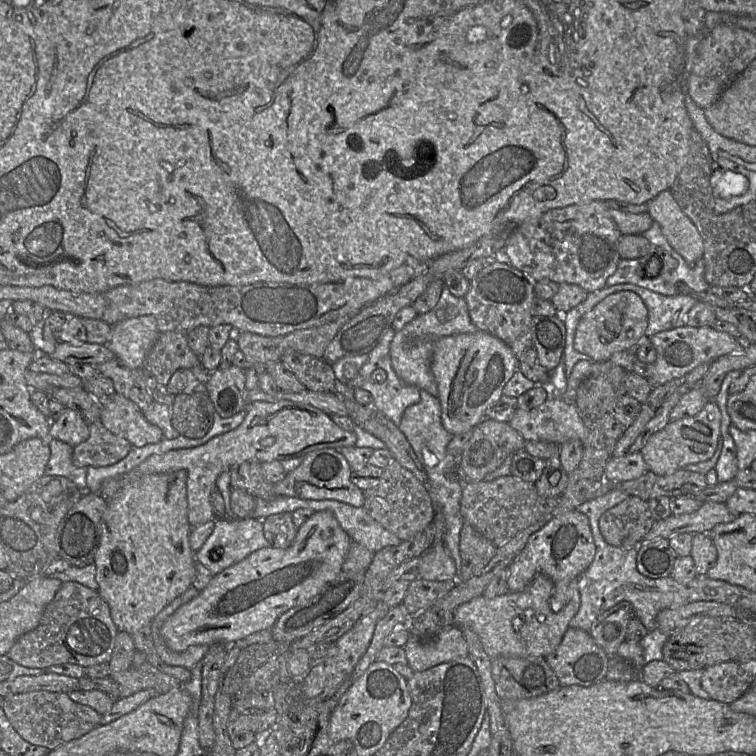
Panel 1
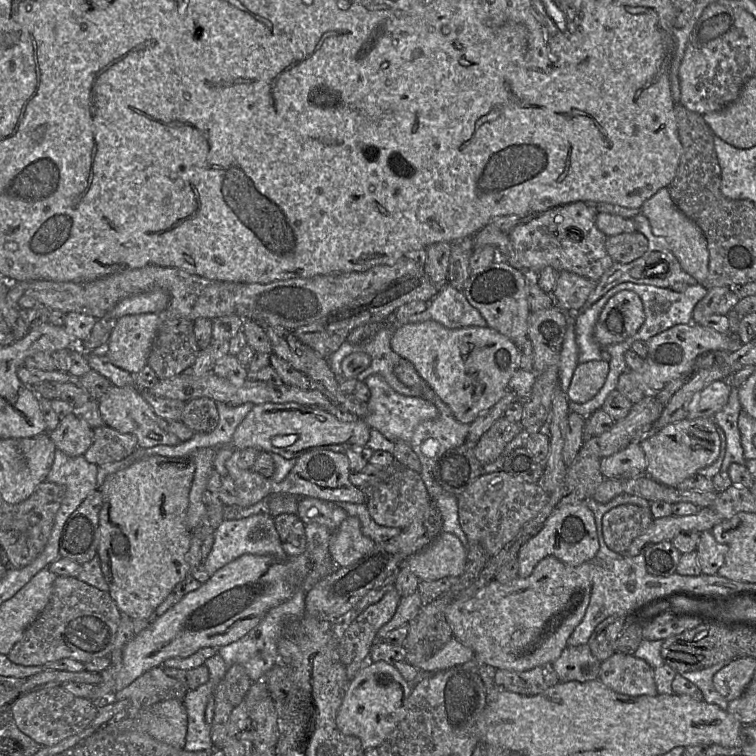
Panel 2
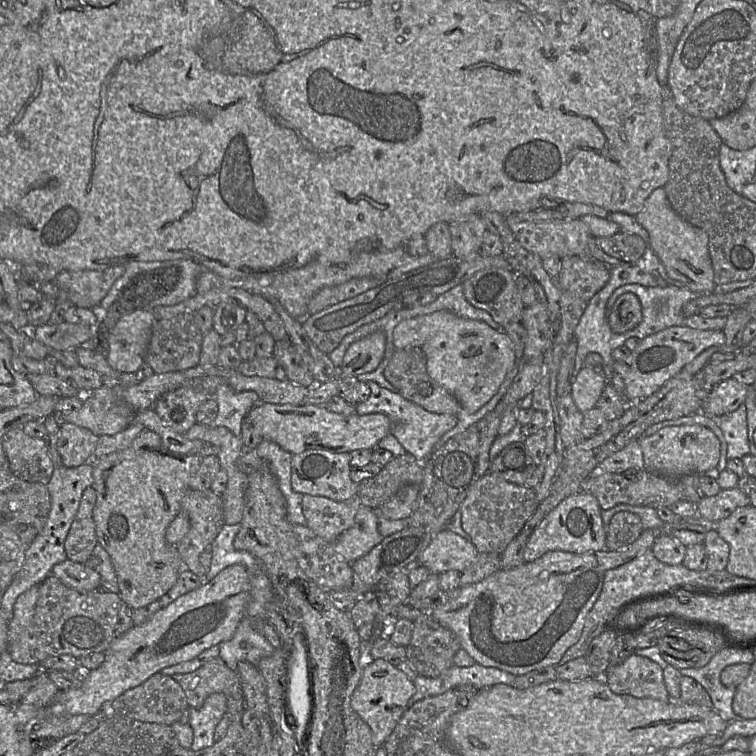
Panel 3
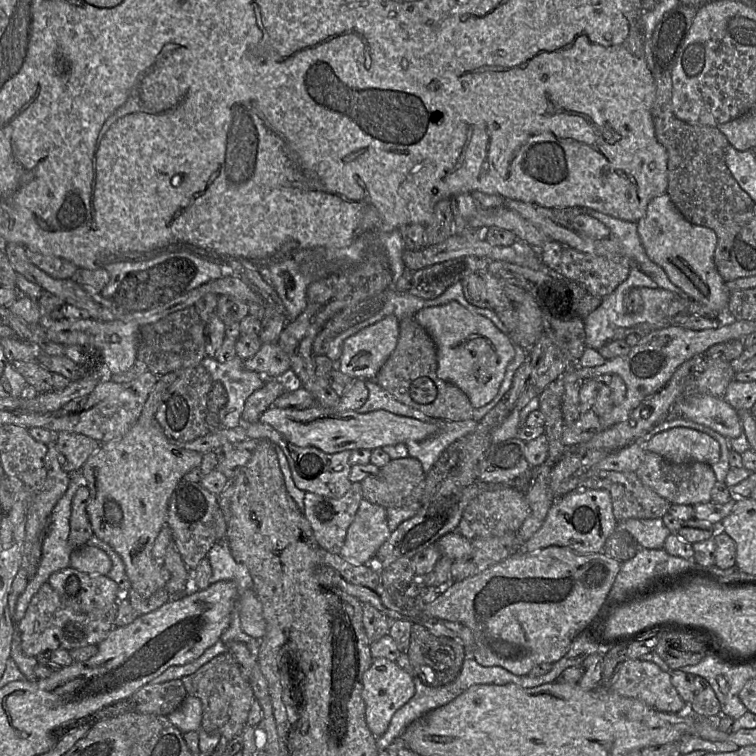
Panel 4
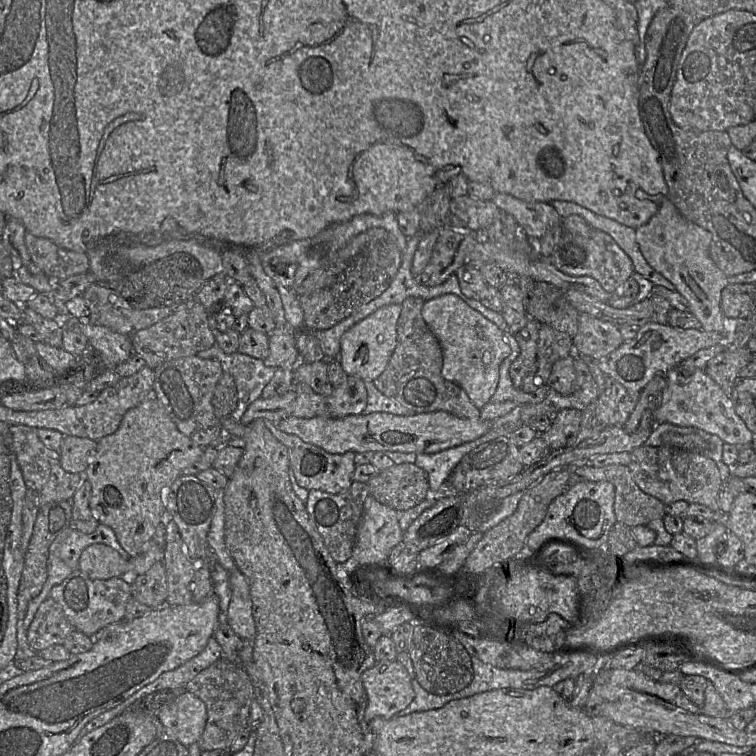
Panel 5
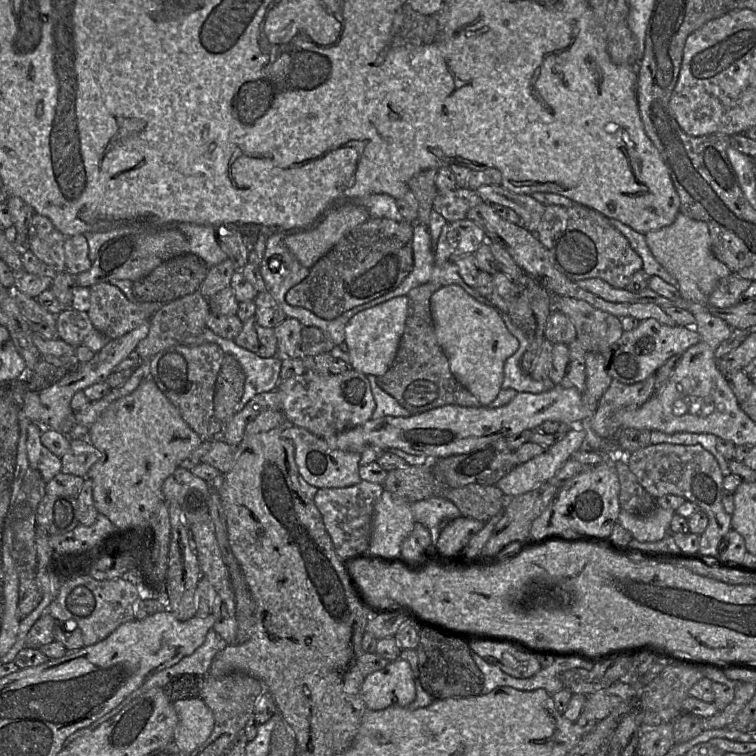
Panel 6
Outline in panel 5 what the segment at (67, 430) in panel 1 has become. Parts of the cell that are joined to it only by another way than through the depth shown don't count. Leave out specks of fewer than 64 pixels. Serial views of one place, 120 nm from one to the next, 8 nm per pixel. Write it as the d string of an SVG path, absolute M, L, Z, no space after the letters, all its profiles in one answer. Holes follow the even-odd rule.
M64 435L58 451L61 467L70 473L84 472L97 449L97 441Z

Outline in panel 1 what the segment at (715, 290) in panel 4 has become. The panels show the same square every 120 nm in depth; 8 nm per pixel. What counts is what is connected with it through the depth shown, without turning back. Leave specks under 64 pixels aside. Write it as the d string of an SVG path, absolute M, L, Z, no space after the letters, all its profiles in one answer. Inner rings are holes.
M670 189L660 192L647 202L647 206L647 212L660 225L668 243L688 263L696 263L703 258L704 245L701 235L683 213Z

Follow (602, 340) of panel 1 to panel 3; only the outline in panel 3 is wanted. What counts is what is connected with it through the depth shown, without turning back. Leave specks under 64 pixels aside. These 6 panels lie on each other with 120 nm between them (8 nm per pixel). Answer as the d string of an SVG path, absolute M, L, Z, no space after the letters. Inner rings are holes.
M632 293L620 295L610 310L607 309L607 318L614 333L621 334L634 329L642 320L638 297Z

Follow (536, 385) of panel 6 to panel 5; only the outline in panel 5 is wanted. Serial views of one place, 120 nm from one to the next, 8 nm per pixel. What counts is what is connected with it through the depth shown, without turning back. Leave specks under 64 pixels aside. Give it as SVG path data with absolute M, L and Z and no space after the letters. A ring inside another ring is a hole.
M504 333L504 338L511 348L511 354L501 364L498 386L490 402L513 401L521 405L537 404L545 400L551 387L545 385L533 393L526 393L521 388L514 387L510 377L510 366L520 354L520 343L516 336L517 334Z

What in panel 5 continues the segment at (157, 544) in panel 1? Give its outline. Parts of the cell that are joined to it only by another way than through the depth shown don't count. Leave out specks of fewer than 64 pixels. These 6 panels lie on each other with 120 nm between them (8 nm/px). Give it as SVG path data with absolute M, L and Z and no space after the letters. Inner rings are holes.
M151 394L138 406L130 409L124 415L119 428L110 435L107 435L97 441L97 449L89 465L85 469L85 479L91 484L90 508L100 524L109 526L115 533L121 547L130 557L135 557L143 549L143 546L153 539L155 532L160 524L165 520L165 495L169 486L180 476L182 471L195 463L203 455L204 448L197 445L190 438L181 433L176 424L170 418L164 406Z

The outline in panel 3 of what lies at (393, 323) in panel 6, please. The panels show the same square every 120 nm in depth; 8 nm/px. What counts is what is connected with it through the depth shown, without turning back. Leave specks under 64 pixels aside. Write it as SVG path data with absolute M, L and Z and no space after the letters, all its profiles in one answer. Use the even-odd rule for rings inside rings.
M381 331L354 342L344 355L340 375L357 377L374 371L383 360L385 348L386 336Z

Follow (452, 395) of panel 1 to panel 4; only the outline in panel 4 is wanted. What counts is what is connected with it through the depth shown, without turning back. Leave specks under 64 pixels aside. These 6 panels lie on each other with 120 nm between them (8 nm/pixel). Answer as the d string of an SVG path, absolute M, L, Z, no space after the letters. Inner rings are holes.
M455 301L423 308L414 318L437 346L437 376L459 387L474 409L491 402L515 355L509 336L501 332L488 318L470 312Z

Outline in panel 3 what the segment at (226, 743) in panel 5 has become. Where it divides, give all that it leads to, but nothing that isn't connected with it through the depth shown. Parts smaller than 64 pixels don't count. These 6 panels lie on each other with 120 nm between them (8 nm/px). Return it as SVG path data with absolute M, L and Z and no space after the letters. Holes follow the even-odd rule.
M219 657L206 662L191 673L175 674L172 678L182 687L188 705L192 708L200 708L213 693L231 696L233 689L241 688L237 672L230 669Z

